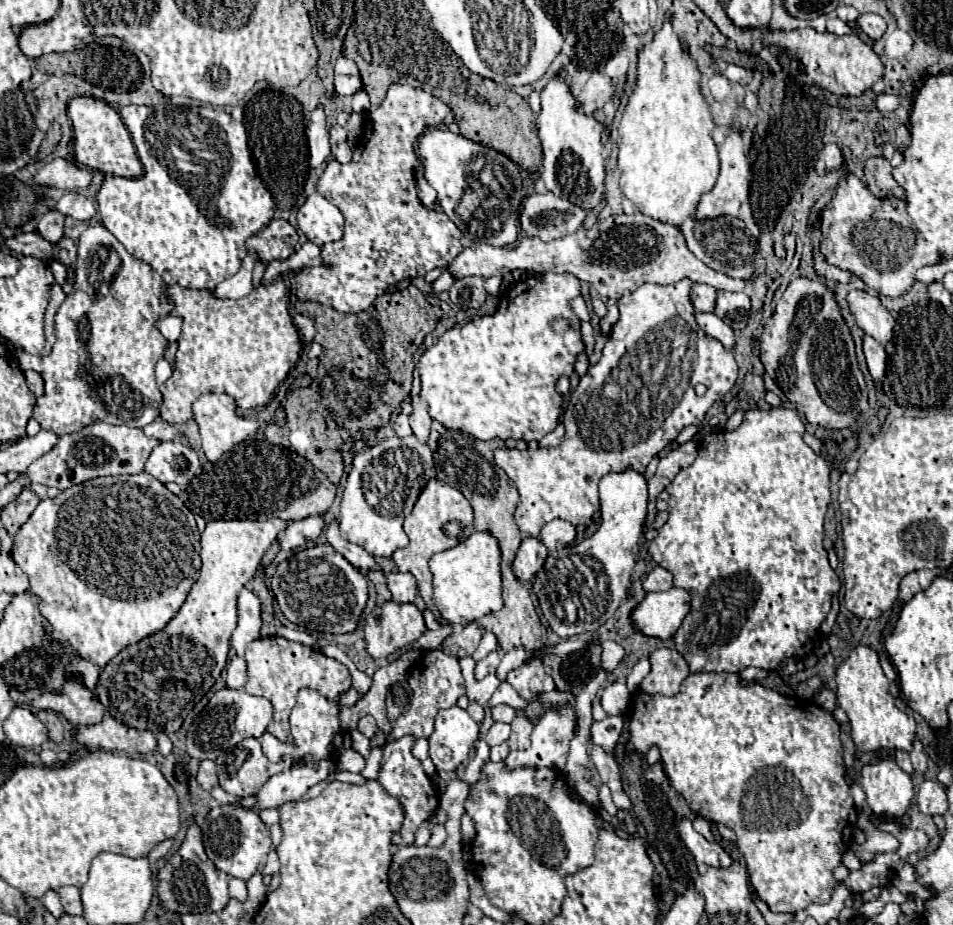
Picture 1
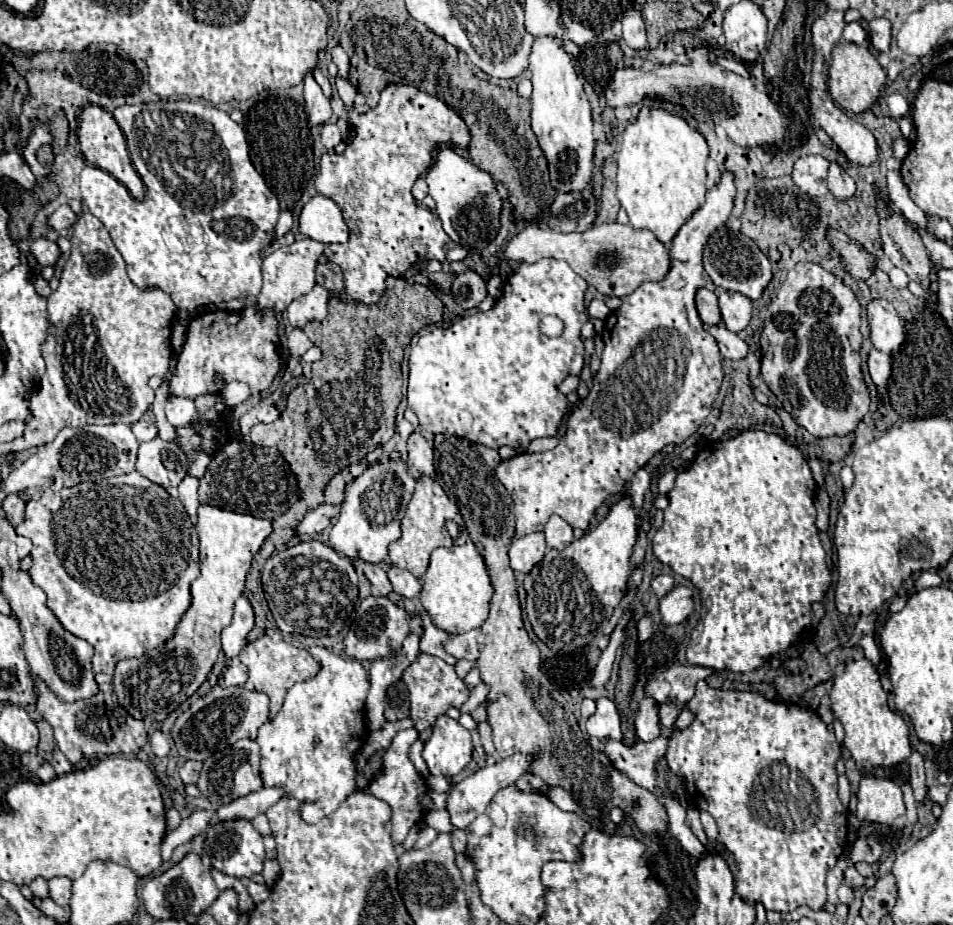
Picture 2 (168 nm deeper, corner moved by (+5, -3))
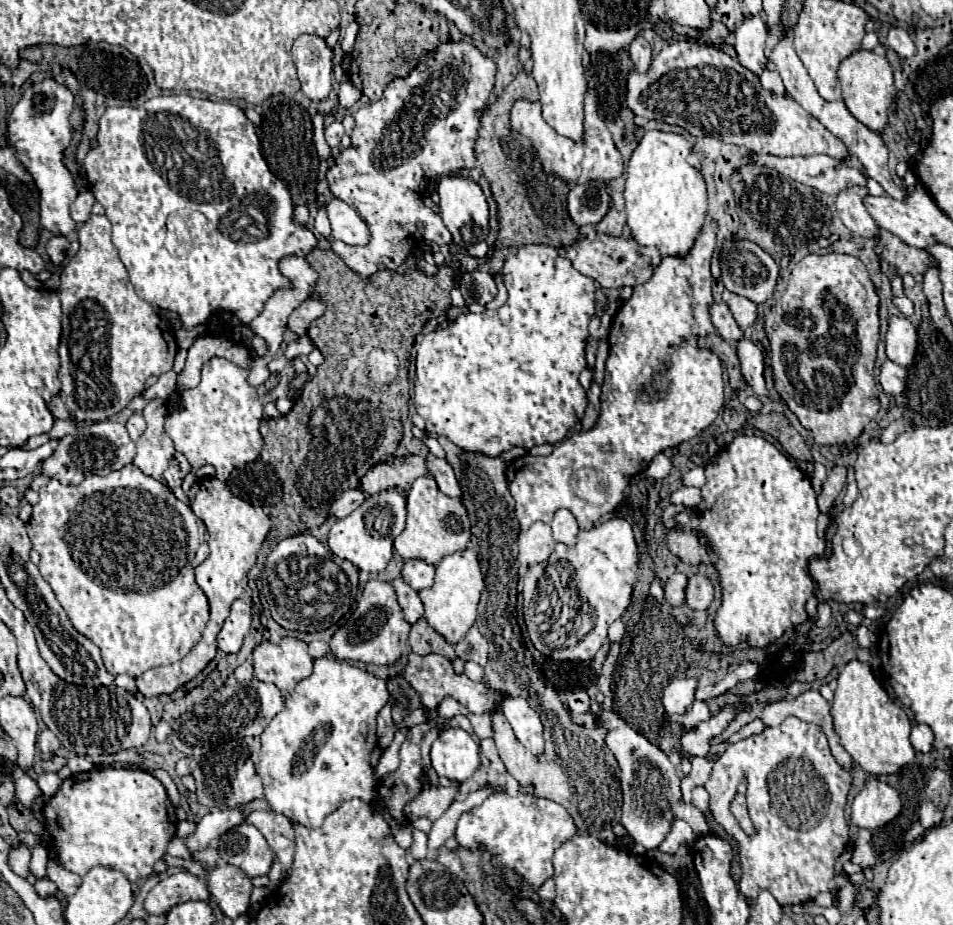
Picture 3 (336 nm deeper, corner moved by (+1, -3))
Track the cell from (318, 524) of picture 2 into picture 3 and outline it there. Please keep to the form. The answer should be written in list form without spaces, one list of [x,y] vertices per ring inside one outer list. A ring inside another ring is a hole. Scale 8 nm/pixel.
[[[347,490],[343,492],[329,508],[329,516],[333,518],[345,518],[349,516],[355,508],[359,508],[359,504],[365,500],[365,494],[361,490]]]

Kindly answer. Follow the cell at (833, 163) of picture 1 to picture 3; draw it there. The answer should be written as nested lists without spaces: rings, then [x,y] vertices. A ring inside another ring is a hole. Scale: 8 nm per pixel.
[[[849,186],[847,190],[841,190],[835,198],[835,206],[837,212],[843,220],[843,224],[857,236],[877,236],[879,228],[873,222],[873,218],[869,216],[863,200],[867,196],[867,188],[865,186]]]

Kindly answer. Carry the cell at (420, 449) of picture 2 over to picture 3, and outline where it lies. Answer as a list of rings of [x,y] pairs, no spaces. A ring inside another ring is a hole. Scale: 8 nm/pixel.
[[[429,450],[425,452],[425,462],[427,462],[429,474],[435,478],[439,490],[451,498],[461,498],[461,490],[459,490],[459,484],[457,484],[457,478],[455,478],[455,472],[451,470],[451,466],[443,458],[433,456]]]

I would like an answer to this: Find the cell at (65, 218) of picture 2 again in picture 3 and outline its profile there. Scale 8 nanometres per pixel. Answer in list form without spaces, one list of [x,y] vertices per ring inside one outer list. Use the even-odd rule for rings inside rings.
[[[83,192],[75,198],[75,202],[71,204],[69,212],[71,212],[71,218],[77,222],[77,224],[83,224],[89,216],[91,216],[91,206],[93,206],[95,198],[91,192]]]

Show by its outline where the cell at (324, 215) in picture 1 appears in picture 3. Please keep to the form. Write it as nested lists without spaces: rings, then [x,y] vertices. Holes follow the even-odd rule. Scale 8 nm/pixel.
[[[333,198],[327,206],[327,216],[333,228],[333,238],[341,240],[345,244],[355,244],[355,246],[363,246],[369,242],[369,230],[367,224],[359,218],[359,214],[345,204],[339,198]]]

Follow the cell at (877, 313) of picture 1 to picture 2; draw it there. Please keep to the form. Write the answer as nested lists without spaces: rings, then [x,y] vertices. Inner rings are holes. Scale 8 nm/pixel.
[[[871,300],[867,306],[873,346],[885,354],[893,354],[905,340],[903,320],[887,300]]]

